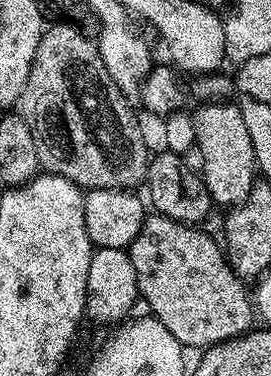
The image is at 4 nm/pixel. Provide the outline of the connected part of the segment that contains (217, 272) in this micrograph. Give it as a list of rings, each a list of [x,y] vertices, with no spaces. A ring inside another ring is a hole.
[[[153,212],[151,215],[145,216],[142,227],[138,231],[138,235],[131,243],[128,244],[127,254],[130,263],[134,263],[134,275],[138,283],[138,297],[141,302],[145,301],[148,304],[147,312],[158,319],[158,323],[162,323],[162,327],[166,327],[166,331],[170,331],[170,335],[174,335],[174,339],[178,339],[178,343],[187,347],[189,350],[203,351],[209,349],[212,345],[217,345],[223,341],[229,341],[235,337],[241,337],[242,334],[249,332],[253,328],[254,322],[254,301],[248,293],[244,290],[245,282],[236,276],[232,266],[226,260],[225,250],[222,248],[221,242],[216,241],[208,233],[203,233],[203,228],[193,227],[190,225],[183,225],[174,219],[164,217],[160,213]]]

